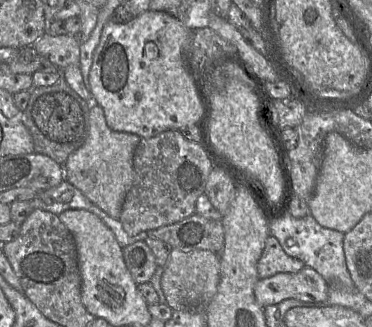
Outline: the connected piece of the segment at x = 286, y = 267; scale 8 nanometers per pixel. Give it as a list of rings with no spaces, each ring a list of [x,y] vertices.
[[[274,236],[266,239],[265,247],[257,264],[259,278],[268,278],[277,273],[296,273],[305,264],[285,253]]]

